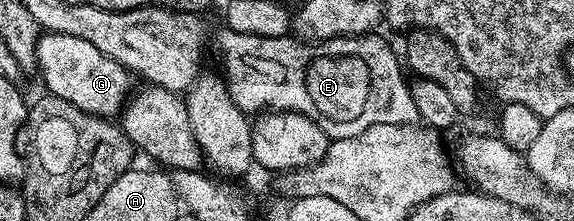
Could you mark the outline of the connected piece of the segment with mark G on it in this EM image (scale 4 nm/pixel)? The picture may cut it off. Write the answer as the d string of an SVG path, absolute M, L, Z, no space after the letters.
M41 33L36 46L36 64L47 93L82 108L82 112L97 114L100 118L111 119L119 115L134 90L133 75L125 66L118 64L118 60L110 60L110 56L104 52L98 52L94 44L77 40L75 36Z

